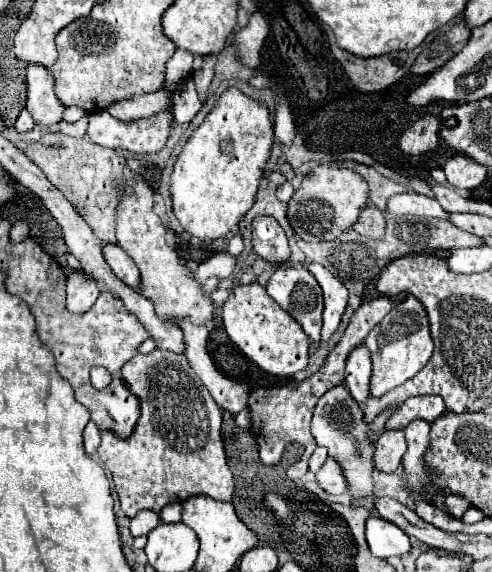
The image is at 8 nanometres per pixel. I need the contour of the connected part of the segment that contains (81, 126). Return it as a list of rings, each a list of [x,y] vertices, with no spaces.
[[[87,116],[82,117],[82,119],[74,123],[68,123],[63,120],[59,122],[59,128],[62,133],[77,138],[83,137],[86,134],[87,126],[88,126]]]

